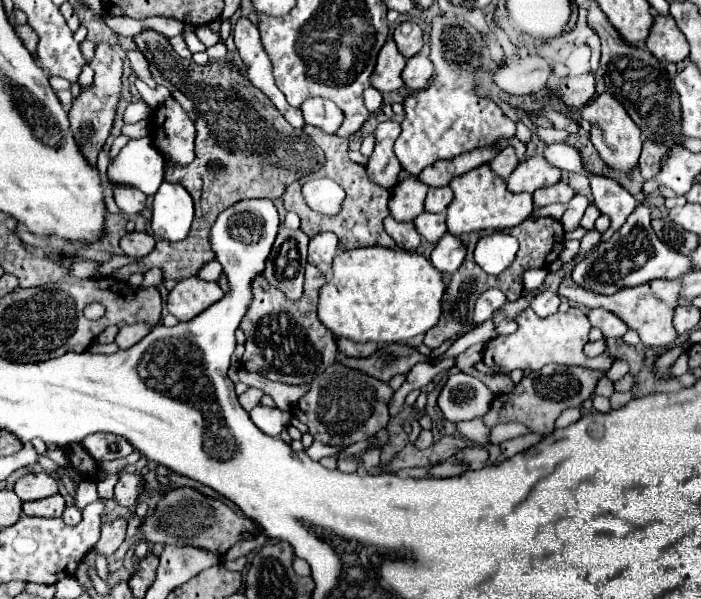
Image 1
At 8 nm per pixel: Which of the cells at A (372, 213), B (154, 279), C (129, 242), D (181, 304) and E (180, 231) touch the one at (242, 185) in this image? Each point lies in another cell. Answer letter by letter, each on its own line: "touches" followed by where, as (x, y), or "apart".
A: touches (314, 171)
B: touches (157, 267)
C: touches (149, 252)
D: touches (187, 277)
E: touches (193, 207)

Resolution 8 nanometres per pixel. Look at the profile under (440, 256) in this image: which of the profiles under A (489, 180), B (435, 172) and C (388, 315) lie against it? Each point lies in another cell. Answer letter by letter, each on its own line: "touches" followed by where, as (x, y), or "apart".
A: touches (452, 234)
B: apart
C: touches (438, 269)

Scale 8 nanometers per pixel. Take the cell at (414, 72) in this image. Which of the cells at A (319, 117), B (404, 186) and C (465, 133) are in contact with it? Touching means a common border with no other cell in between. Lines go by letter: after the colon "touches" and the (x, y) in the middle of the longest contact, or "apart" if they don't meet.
A: apart
B: apart
C: touches (431, 76)

